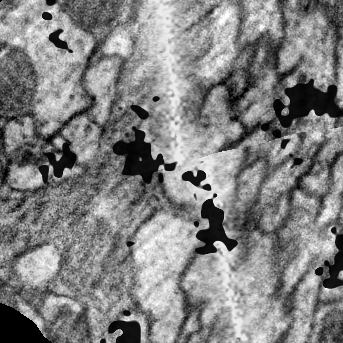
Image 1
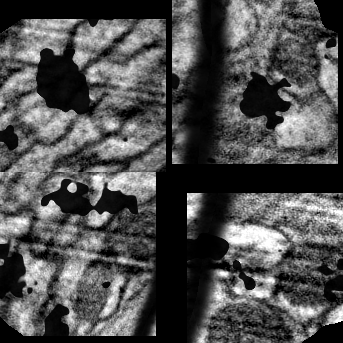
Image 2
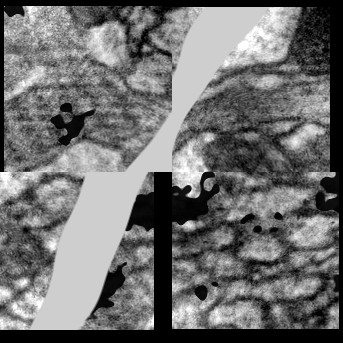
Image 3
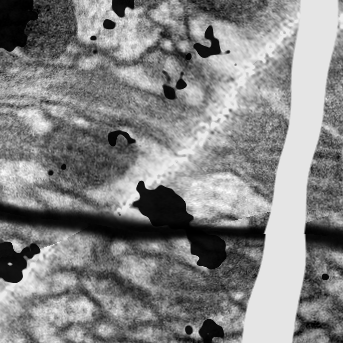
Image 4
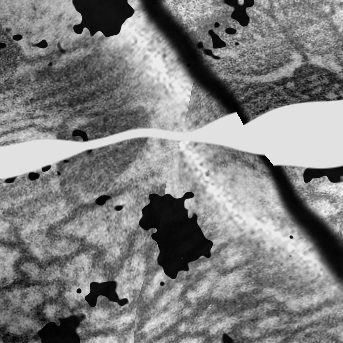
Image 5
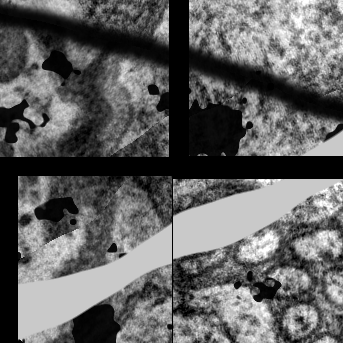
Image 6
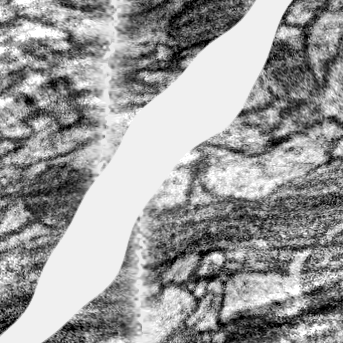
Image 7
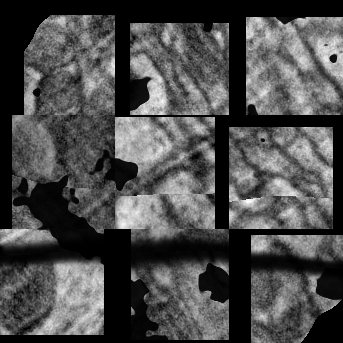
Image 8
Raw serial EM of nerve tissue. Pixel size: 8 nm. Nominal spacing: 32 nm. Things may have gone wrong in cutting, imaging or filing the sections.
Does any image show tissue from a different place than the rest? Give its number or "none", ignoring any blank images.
6

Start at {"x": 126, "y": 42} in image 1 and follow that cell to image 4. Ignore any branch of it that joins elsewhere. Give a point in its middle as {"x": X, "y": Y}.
{"x": 90, "y": 62}

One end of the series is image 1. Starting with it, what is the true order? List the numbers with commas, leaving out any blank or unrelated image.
1, 2, 8, 3, 4, 5, 7

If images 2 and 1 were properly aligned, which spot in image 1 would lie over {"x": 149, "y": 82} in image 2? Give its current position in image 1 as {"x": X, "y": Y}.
{"x": 285, "y": 248}

